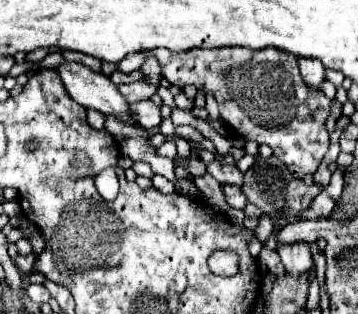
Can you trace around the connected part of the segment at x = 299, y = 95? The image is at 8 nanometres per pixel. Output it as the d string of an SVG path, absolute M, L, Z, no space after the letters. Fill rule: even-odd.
M154 48L150 52L130 52L130 56L122 58L116 62L116 68L124 74L130 74L134 70L140 70L146 58L154 56L160 62L162 76L178 88L184 86L194 86L196 90L202 90L204 94L212 92L218 108L220 108L220 118L224 124L244 138L246 142L254 140L258 144L268 144L278 160L282 160L288 170L302 178L304 174L316 172L322 156L328 152L328 130L326 130L326 120L330 114L332 100L324 96L320 90L310 90L300 72L298 72L298 58L290 56L288 52L278 52L278 48L264 48L264 50L250 50L250 48L190 48L190 52L170 52L166 48Z

